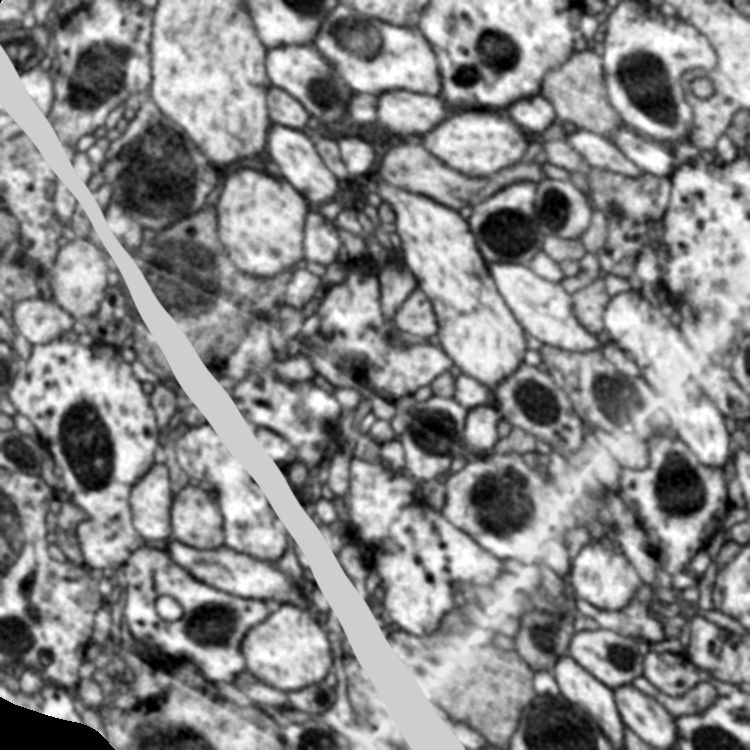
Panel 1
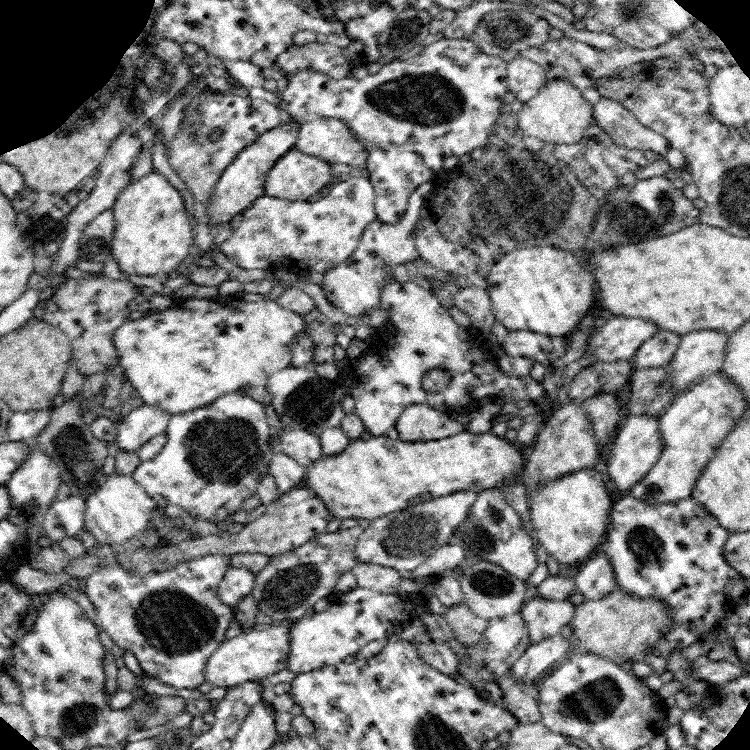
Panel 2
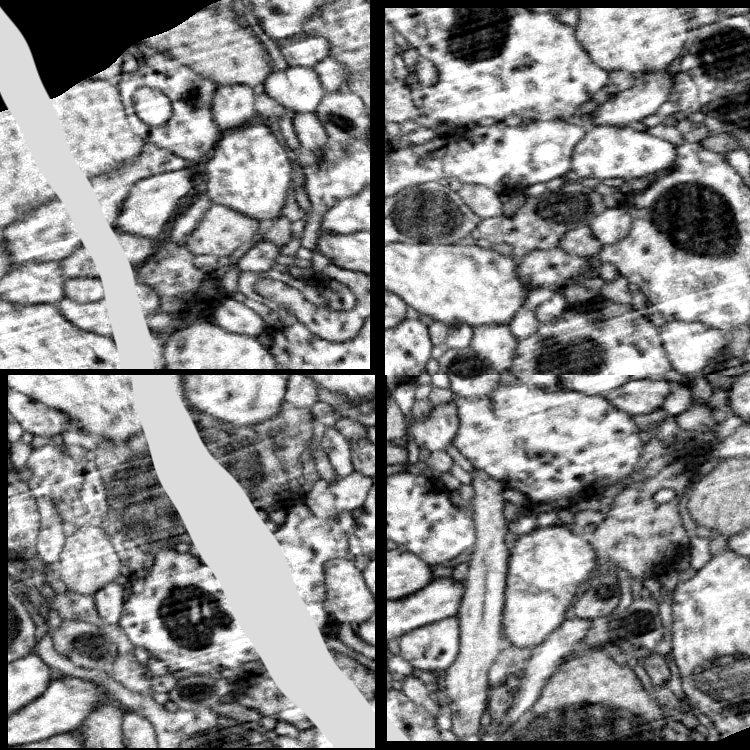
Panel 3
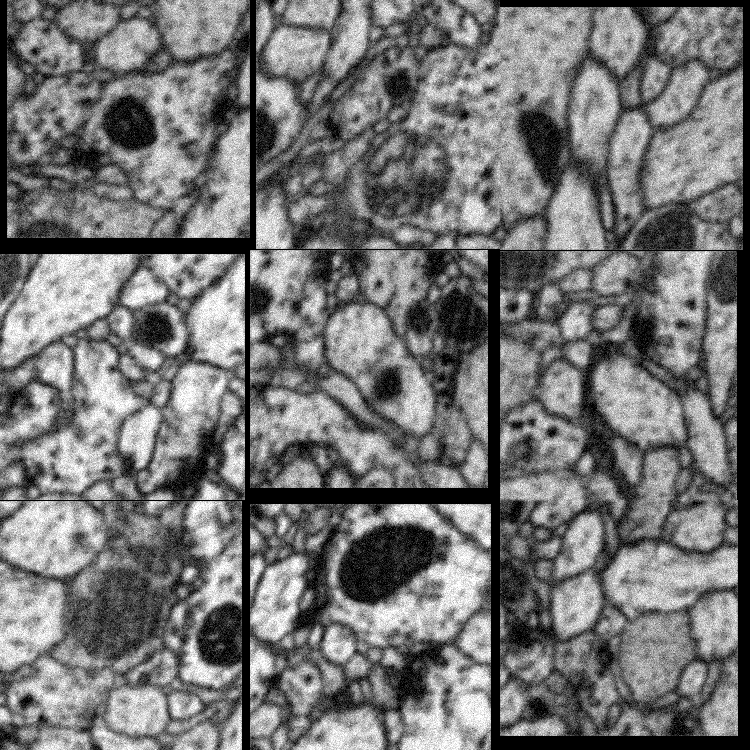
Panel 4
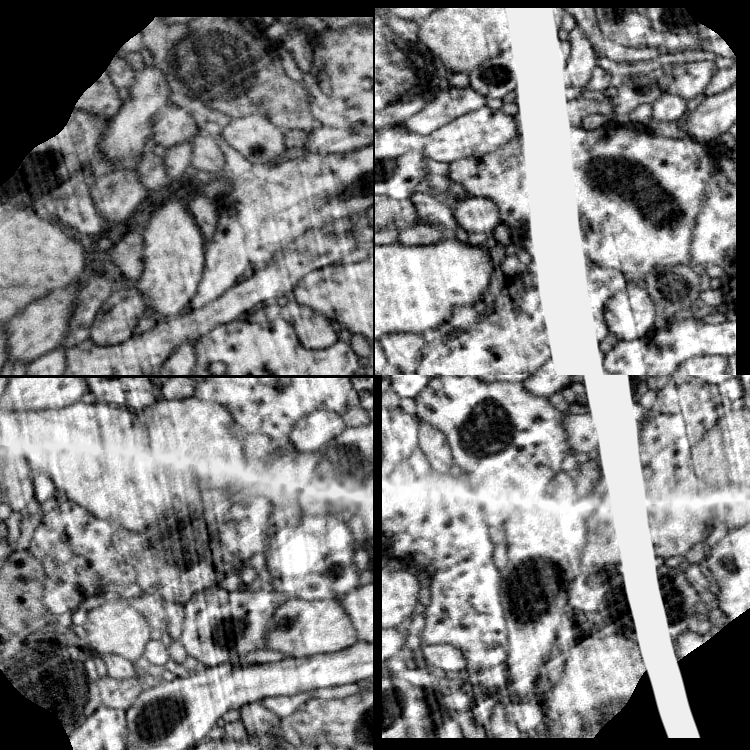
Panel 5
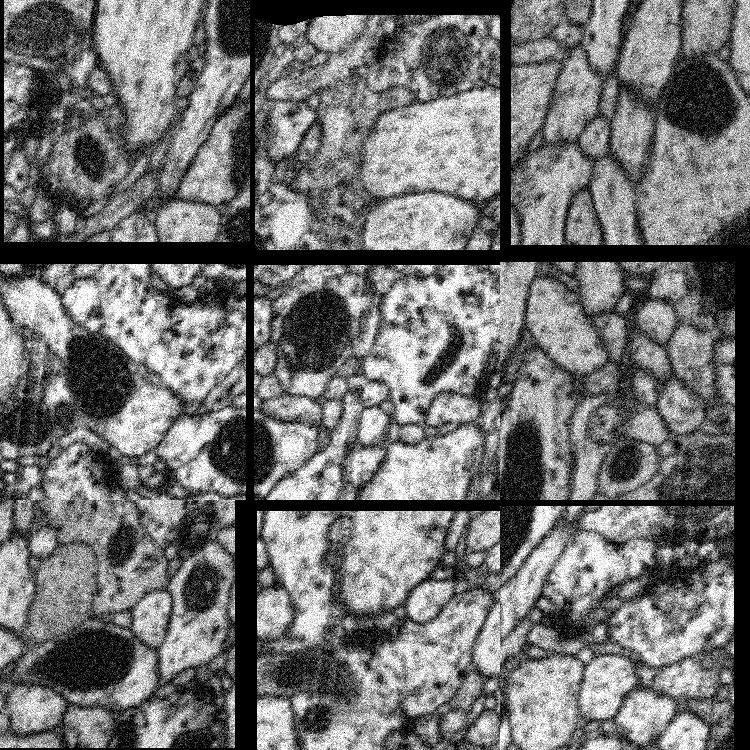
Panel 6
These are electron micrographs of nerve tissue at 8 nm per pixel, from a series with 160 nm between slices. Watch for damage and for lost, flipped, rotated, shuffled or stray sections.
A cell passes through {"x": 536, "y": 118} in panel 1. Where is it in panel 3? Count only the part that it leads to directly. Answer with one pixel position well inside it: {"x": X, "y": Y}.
{"x": 232, "y": 104}

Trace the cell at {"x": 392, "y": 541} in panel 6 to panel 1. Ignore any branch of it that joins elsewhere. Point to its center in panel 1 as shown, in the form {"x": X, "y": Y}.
{"x": 438, "y": 245}

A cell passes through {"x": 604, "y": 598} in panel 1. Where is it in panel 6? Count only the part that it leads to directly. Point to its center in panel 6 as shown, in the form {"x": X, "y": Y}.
{"x": 272, "y": 616}

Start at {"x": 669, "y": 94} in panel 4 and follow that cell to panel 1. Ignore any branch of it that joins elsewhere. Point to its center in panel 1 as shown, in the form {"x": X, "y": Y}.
{"x": 297, "y": 155}

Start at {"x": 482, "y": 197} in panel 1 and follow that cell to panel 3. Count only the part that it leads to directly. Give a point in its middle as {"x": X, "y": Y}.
{"x": 224, "y": 228}

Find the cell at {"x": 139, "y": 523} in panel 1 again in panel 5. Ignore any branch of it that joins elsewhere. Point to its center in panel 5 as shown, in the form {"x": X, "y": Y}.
{"x": 300, "y": 627}

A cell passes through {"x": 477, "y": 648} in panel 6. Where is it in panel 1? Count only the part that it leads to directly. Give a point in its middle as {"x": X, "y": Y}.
{"x": 701, "y": 425}

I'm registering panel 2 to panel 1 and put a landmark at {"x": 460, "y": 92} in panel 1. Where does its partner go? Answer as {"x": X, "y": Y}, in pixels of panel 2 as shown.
{"x": 626, "y": 529}

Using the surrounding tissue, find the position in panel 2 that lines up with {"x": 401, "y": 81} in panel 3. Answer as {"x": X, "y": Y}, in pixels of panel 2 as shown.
{"x": 478, "y": 656}

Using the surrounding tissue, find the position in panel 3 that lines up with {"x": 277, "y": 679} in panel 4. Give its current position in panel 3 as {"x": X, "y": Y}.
{"x": 532, "y": 196}

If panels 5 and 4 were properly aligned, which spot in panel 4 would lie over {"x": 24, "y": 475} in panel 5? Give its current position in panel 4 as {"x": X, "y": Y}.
{"x": 714, "y": 199}

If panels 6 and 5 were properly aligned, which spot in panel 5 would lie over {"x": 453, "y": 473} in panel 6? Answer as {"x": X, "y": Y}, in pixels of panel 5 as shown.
{"x": 359, "y": 285}

